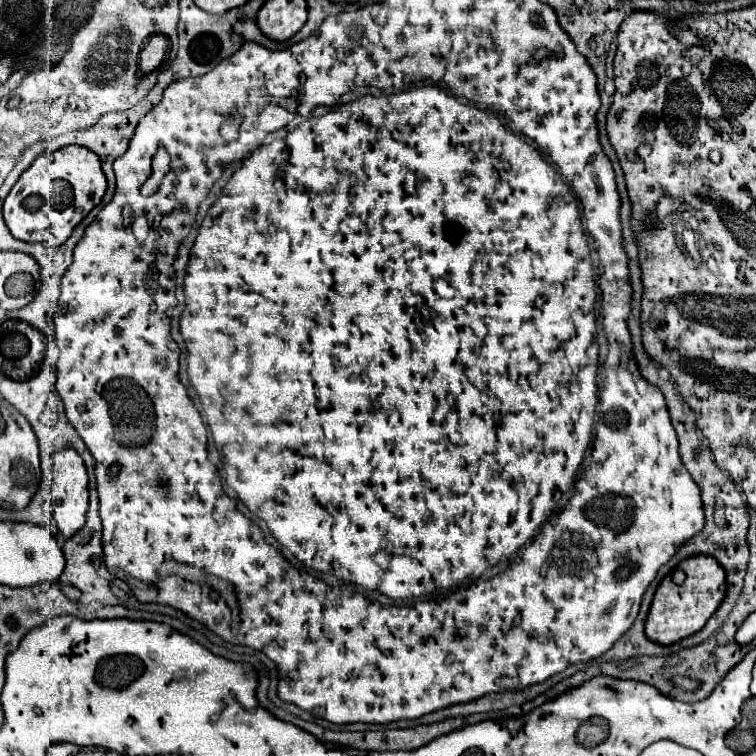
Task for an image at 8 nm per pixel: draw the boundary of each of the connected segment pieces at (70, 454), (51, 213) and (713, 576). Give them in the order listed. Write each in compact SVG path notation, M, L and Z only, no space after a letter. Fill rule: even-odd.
M64 449L52 455L52 475L54 475L54 485L52 485L52 497L50 505L54 507L56 523L60 533L68 539L76 535L86 521L86 511L88 511L88 475L86 467L80 459L80 455L74 449Z
M66 145L52 153L42 153L16 181L4 201L4 221L16 239L60 247L72 229L102 201L106 177L100 159L86 147Z
M710 555L688 557L678 565L678 569L686 573L686 581L676 585L670 575L664 577L656 589L652 607L646 617L646 637L660 645L672 645L698 633L726 597L726 571Z

